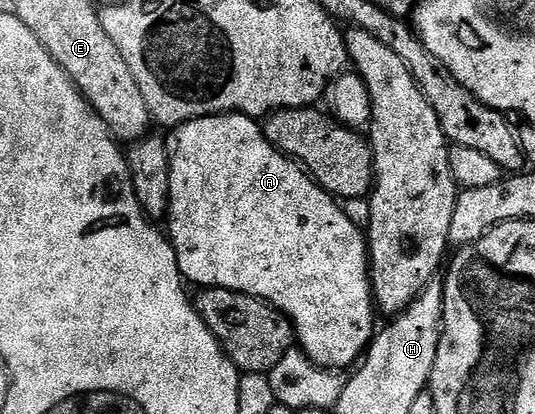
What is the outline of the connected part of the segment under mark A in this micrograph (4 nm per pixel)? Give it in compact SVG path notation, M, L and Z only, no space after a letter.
M232 113L228 115L208 115L202 119L193 119L189 123L181 123L178 127L172 128L168 132L169 143L167 139L167 178L169 181L169 210L167 212L167 224L169 223L169 231L167 230L167 238L173 245L173 251L177 254L177 267L181 271L182 280L188 281L190 284L198 283L198 288L208 289L210 287L222 287L228 291L238 291L244 295L250 295L256 299L262 299L264 303L268 303L270 307L274 307L277 311L281 312L286 319L289 320L293 325L293 334L296 342L299 344L300 350L304 351L306 357L308 357L312 363L317 367L323 367L331 371L340 372L341 367L352 368L354 364L358 362L364 356L368 346L373 342L375 334L375 326L373 327L373 311L375 315L375 304L373 302L373 288L371 286L371 268L369 266L369 248L367 246L366 236L356 227L355 224L349 220L349 215L344 211L342 204L338 202L334 196L330 195L329 192L324 191L312 177L310 177L294 160L284 156L281 152L275 150L274 147L265 140L263 134L263 127L256 118L248 116L238 116Z

